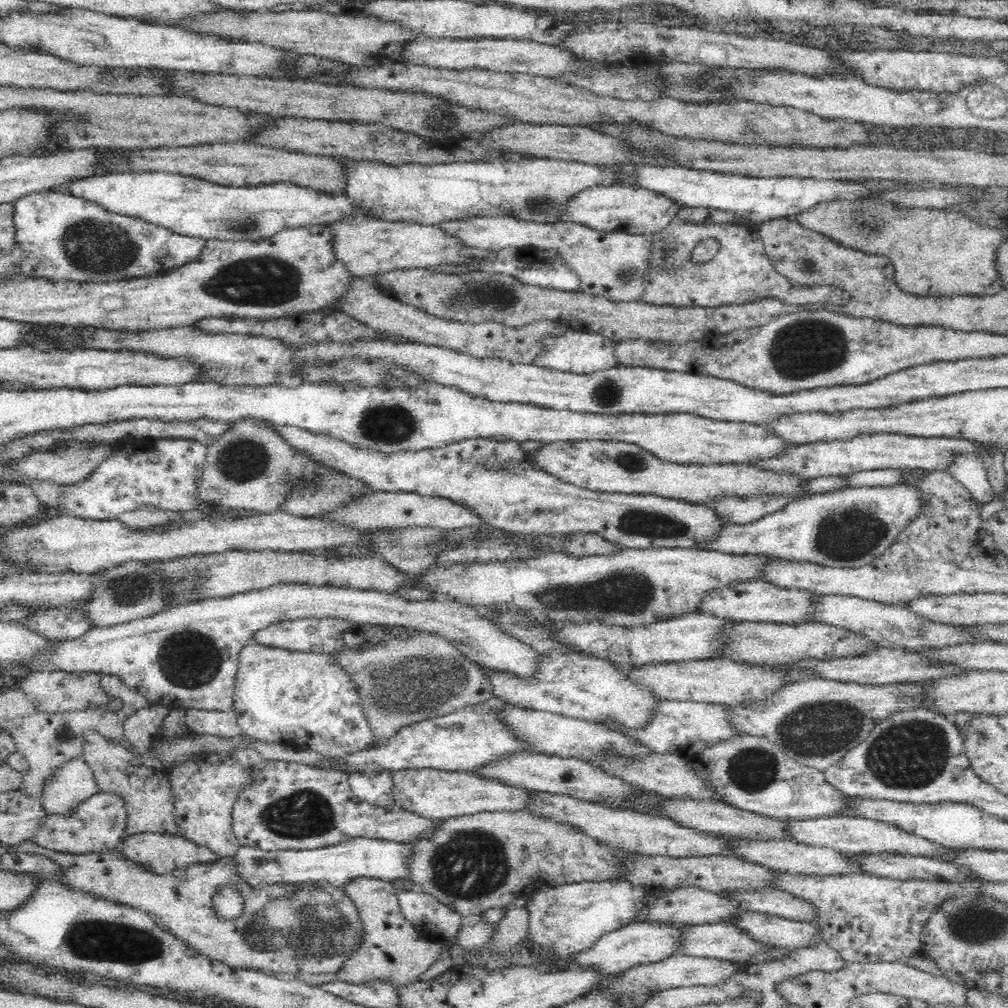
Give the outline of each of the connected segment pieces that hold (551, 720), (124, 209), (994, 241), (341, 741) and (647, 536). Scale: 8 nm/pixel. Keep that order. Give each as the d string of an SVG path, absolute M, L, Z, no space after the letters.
M509 702L502 704L502 707L499 711L501 720L512 729L514 737L520 743L526 743L530 750L536 753L562 758L588 758L592 754L598 754L608 744L615 752L621 752L621 754L627 754L627 756L640 756L640 754L650 754L651 752L640 741L626 737L626 735L610 729L602 723L576 719L554 712L524 709Z
M164 170L98 174L74 181L68 193L92 201L108 212L140 218L173 230L175 234L204 241L258 241L273 238L284 228L324 225L350 214L365 215L350 203L349 196L344 193L330 196L292 183L222 186Z
M876 197L869 199L858 199L855 201L828 201L818 203L813 206L810 210L800 213L794 217L794 220L798 224L805 226L806 228L816 230L826 236L830 237L834 243L840 244L848 249L855 249L858 251L864 251L865 253L870 253L871 255L882 255L888 257L891 260L891 264L895 270L895 283L904 292L918 295L918 296L933 296L933 297L945 297L948 296L958 296L958 295L974 295L983 297L986 295L993 295L999 293L1002 289L1006 288L1005 282L1003 281L1003 276L1001 272L997 269L999 265L997 264L997 252L1000 246L1003 244L1004 234L1002 230L996 230L996 228L988 228L985 224L980 224L980 222L974 222L974 219L970 216L966 216L962 213L956 213L952 210L930 210L930 209L898 209L892 207L888 201L878 201Z
M250 642L241 648L235 678L233 712L245 734L262 742L290 742L296 749L312 749L329 758L364 750L373 744L375 734L362 709L357 682L332 654L286 650Z
M272 426L274 431L289 445L292 446L297 452L301 454L305 454L307 457L310 457L313 461L320 462L325 465L326 468L336 469L338 471L342 471L342 473L346 473L350 475L350 477L354 477L356 479L363 480L370 488L374 489L374 491L385 491L385 492L410 492L420 494L421 496L430 496L430 497L438 497L438 498L446 498L452 502L456 502L461 506L464 506L467 510L470 510L478 519L482 520L485 525L493 526L494 528L498 528L501 530L506 530L509 532L518 532L519 534L572 534L572 532L582 532L584 531L594 531L598 534L607 538L610 542L617 542L625 548L637 548L637 549L685 549L691 548L696 549L696 544L698 542L710 542L716 534L718 534L718 530L722 528L724 524L722 521L718 519L718 516L713 513L710 508L707 506L688 503L687 501L680 501L677 499L672 498L663 498L660 496L655 495L642 495L642 494L623 494L623 493L602 493L602 492L594 492L592 490L587 490L584 488L580 488L579 486L570 484L562 479L555 478L550 474L547 474L540 469L537 469L535 464L530 460L530 456L522 450L520 447L520 443L508 440L503 441L499 438L494 439L469 439L464 440L461 442L451 443L447 446L442 446L439 448L430 448L430 449L422 449L422 450L402 450L399 452L394 452L393 454L384 454L380 452L380 450L368 450L362 449L362 447L356 447L350 445L350 443L346 443L342 441L342 439L338 439L336 437L332 437L328 434L318 434L318 432L310 432L306 429L302 429L301 427L296 426Z

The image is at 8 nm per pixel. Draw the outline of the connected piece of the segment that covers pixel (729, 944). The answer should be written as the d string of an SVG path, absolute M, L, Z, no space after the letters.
M715 923L708 925L686 925L681 928L681 942L675 955L694 956L698 958L718 958L719 960L744 962L744 965L751 964L750 960L766 945L755 942L744 931L729 923Z

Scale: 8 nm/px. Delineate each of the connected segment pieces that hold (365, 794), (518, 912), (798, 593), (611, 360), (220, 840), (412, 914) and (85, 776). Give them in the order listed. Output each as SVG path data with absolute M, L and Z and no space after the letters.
M392 771L352 773L349 774L349 783L358 798L382 806L386 810L396 810L394 799L390 797L392 774Z
M509 907L494 934L492 950L498 950L504 955L511 951L529 935L530 916L527 908Z
M760 579L748 580L729 585L727 588L710 590L697 606L698 611L716 618L728 619L732 622L778 622L798 625L807 621L806 616L812 614L813 592L798 589L782 589Z
M570 329L562 336L544 339L543 343L545 349L533 360L536 366L572 374L590 374L618 366L614 352L615 341L602 336L600 333L586 333Z
M238 746L228 752L200 752L184 764L172 766L166 772L170 781L174 821L178 834L206 846L218 857L234 857L241 847L233 831L232 811L239 794L243 793L253 778L266 766L268 760L254 746Z
M417 889L397 894L402 915L426 941L446 942L457 936L462 914L451 910L434 896Z
M74 756L54 768L52 776L46 780L39 798L52 814L70 816L81 802L99 792L96 777L82 757Z

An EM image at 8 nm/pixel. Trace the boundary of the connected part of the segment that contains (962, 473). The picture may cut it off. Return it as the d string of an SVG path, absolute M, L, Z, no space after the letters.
M978 453L955 455L945 471L962 483L977 503L986 504L994 499L994 490L988 483L983 458Z

